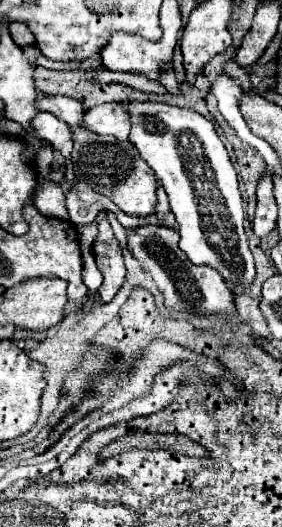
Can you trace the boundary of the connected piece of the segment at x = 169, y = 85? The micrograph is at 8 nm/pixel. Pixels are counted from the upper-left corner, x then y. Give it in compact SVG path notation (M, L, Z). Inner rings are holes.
M170 63L168 67L162 67L162 69L160 69L160 75L162 75L160 83L166 87L166 91L168 91L168 93L174 93L178 87L176 87L176 79L174 79L174 71L172 71L172 63Z

